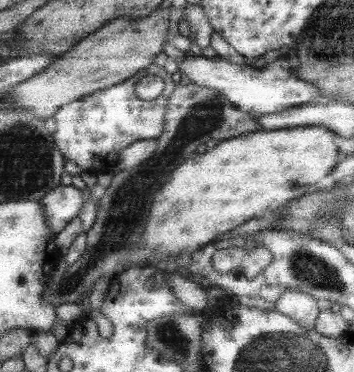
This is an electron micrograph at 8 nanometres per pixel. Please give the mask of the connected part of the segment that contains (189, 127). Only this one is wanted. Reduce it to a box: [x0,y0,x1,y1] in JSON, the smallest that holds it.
[44,83,259,307]

